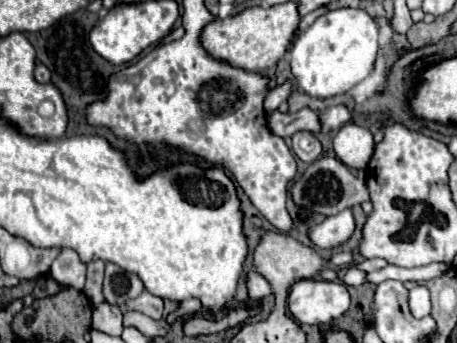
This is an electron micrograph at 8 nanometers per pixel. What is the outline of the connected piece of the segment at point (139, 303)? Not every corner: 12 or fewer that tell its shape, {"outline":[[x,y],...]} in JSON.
{"outline":[[150,292],[126,302],[122,310],[138,310],[162,318],[164,302]]}

